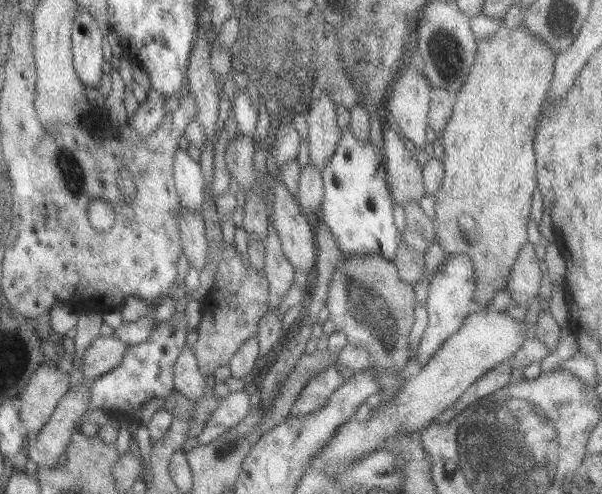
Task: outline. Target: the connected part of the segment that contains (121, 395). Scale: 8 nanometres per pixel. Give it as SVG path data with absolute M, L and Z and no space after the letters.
M184 314L179 316L178 320L171 316L168 320L157 322L148 340L135 346L128 345L126 353L116 367L90 382L87 413L94 408L100 408L109 417L126 417L138 426L134 412L136 410L138 412L140 404L152 398L163 398L172 394L173 365L182 348L185 347L186 332L189 331L186 326L186 316Z

